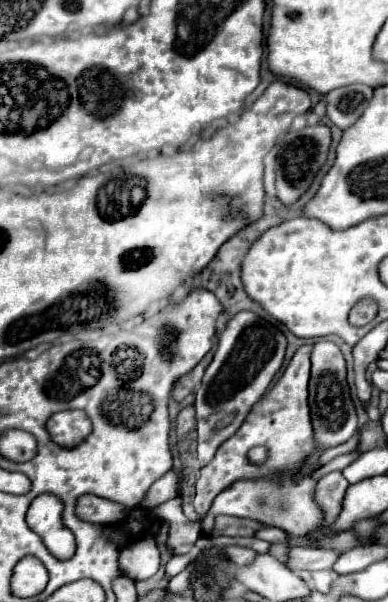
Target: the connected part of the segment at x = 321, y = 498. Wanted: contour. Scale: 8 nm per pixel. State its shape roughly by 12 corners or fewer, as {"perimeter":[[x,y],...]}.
{"perimeter":[[340,471],[324,475],[314,489],[314,501],[322,511],[316,527],[336,535],[334,521],[342,511],[348,481]]}

